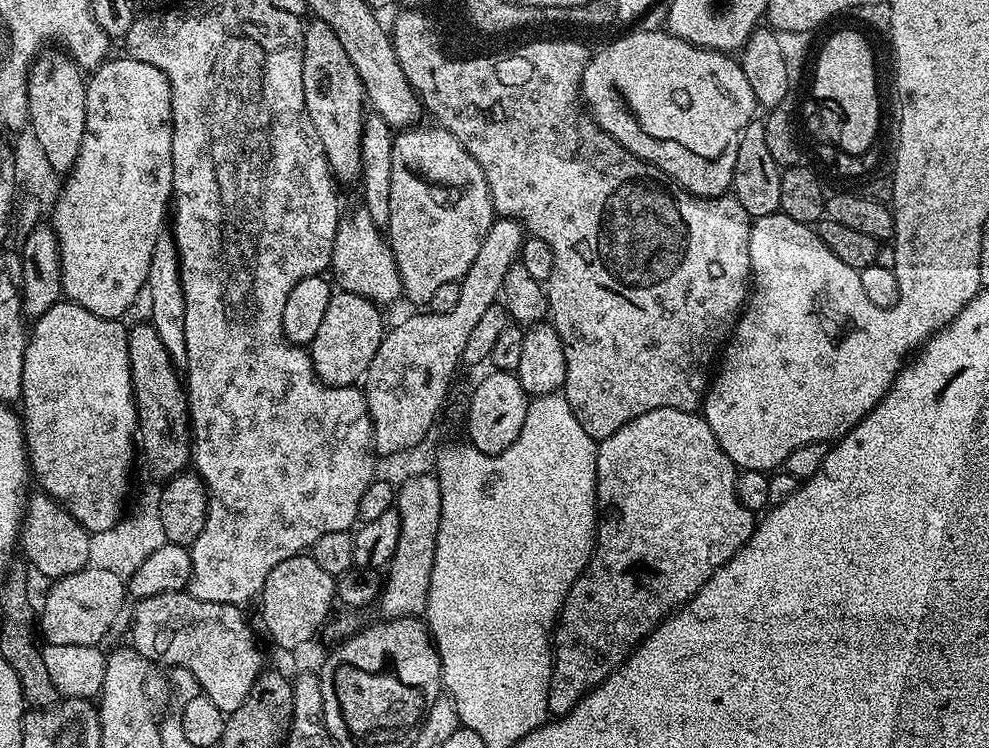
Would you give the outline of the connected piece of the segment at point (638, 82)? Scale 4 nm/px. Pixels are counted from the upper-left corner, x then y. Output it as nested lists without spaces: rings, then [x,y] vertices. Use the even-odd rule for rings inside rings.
[[[661,29],[632,30],[625,36],[618,37],[613,44],[608,44],[605,48],[598,49],[597,52],[595,49],[591,53],[586,70],[582,74],[580,94],[587,111],[596,121],[596,125],[606,134],[610,134],[626,150],[630,150],[630,154],[634,154],[648,164],[654,165],[658,170],[662,170],[671,180],[676,181],[681,188],[686,189],[693,196],[709,198],[723,196],[731,189],[734,162],[738,162],[738,142],[742,138],[742,130],[746,130],[746,126],[758,112],[754,90],[739,63],[731,55],[716,52],[712,48],[699,48],[698,45],[692,44],[689,40],[683,40],[673,36],[671,32]]]

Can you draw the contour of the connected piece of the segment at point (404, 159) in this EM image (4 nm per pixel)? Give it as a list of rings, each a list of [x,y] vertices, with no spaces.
[[[409,126],[395,133],[392,141],[393,168],[390,170],[390,220],[386,239],[392,248],[394,262],[398,266],[400,281],[404,287],[402,296],[412,304],[426,306],[431,296],[446,282],[464,279],[470,262],[478,254],[481,239],[490,230],[494,213],[490,190],[486,178],[470,158],[470,154],[450,134],[450,130],[439,126]]]

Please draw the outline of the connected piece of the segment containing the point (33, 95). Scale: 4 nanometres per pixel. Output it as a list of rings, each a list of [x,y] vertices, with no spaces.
[[[63,51],[43,53],[28,73],[28,126],[55,173],[66,174],[77,160],[85,134],[87,81],[79,64]]]

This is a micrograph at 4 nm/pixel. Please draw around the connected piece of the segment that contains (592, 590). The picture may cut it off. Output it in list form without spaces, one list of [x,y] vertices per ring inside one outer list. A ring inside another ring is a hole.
[[[659,408],[650,410],[622,426],[622,430],[614,430],[610,438],[599,441],[596,449],[596,512],[592,516],[592,525],[596,527],[596,546],[592,559],[584,567],[584,573],[574,582],[574,586],[568,591],[568,596],[560,607],[560,615],[554,629],[554,659],[552,661],[552,685],[548,691],[548,711],[553,717],[565,716],[579,702],[587,692],[592,691],[619,668],[632,649],[640,641],[646,639],[649,634],[662,623],[665,618],[671,616],[673,611],[685,604],[704,583],[717,572],[720,567],[731,558],[732,555],[743,546],[756,529],[758,523],[754,513],[742,506],[742,502],[736,496],[736,478],[738,469],[718,446],[714,438],[714,430],[705,422],[703,415],[686,410],[674,410],[673,408]]]

